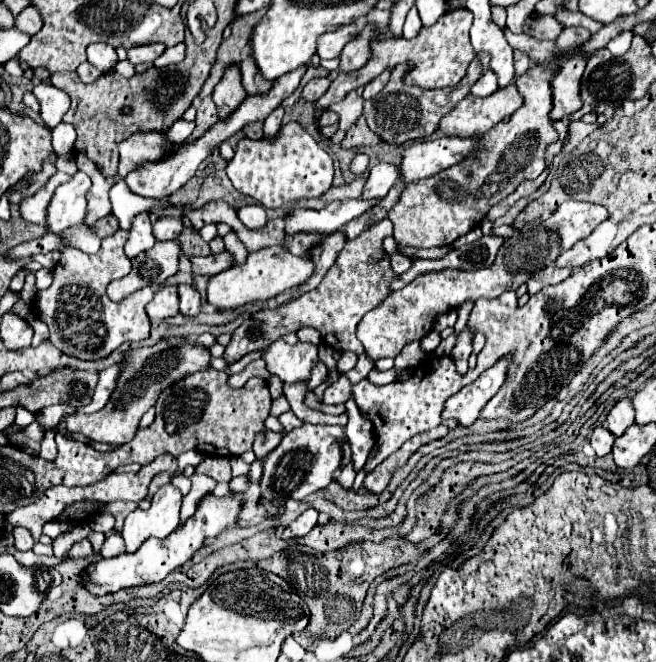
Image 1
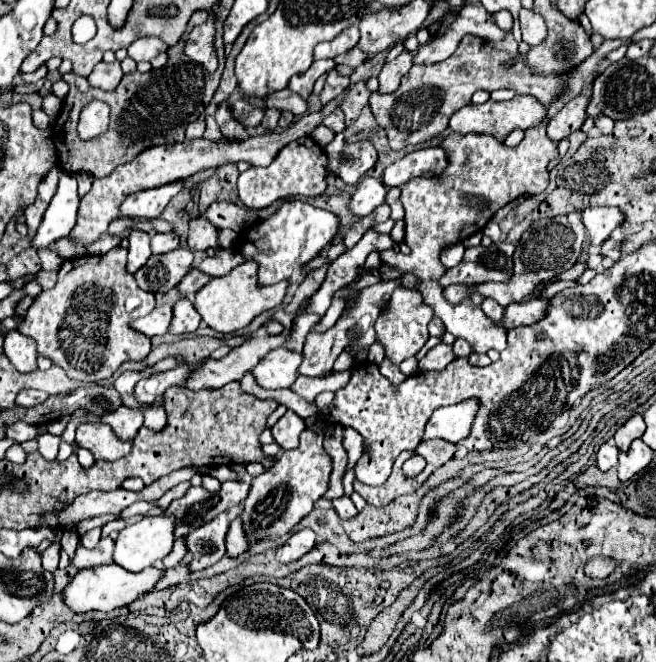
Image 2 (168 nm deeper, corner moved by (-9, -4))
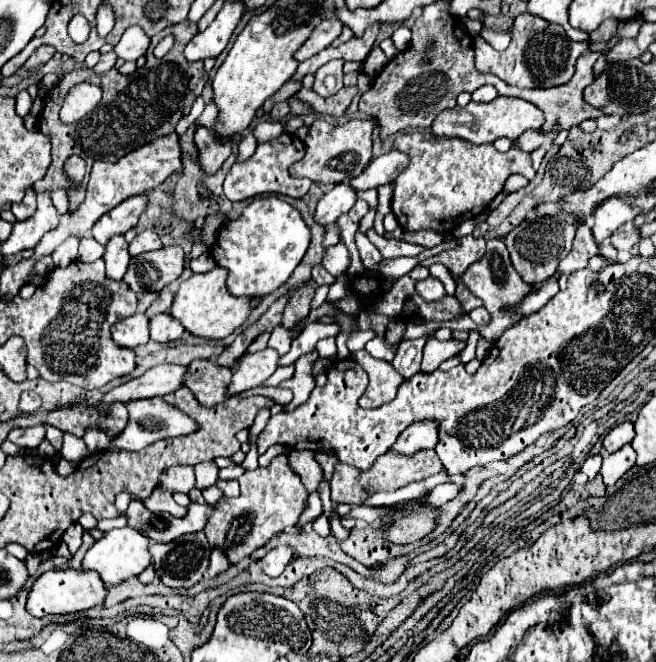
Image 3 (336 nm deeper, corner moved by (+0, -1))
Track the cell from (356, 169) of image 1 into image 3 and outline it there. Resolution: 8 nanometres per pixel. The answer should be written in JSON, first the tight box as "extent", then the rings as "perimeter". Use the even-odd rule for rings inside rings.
{"extent":[288,119,374,185],"perimeter":[[[316,119],[304,139],[306,153],[288,171],[292,177],[308,177],[314,183],[336,185],[360,175],[372,159],[372,131],[374,119],[350,119],[344,125],[332,125],[324,119]]]}

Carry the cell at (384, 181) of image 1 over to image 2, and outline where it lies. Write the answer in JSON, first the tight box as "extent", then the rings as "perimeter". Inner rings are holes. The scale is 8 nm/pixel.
{"extent":[351,176,387,216],"perimeter":[[[365,176],[365,178],[361,178],[359,188],[351,198],[351,210],[355,216],[367,216],[377,206],[385,204],[385,196],[387,196],[385,182],[381,182],[381,178]]]}

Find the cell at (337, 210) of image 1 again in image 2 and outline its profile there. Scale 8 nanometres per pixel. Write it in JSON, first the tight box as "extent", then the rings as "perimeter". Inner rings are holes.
{"extent":[235,198,339,286],"perimeter":[[[293,198],[285,200],[271,218],[245,230],[239,236],[235,250],[243,254],[247,260],[259,262],[259,284],[267,286],[291,278],[295,266],[313,260],[325,246],[331,244],[331,240],[337,236],[337,230],[339,230],[337,214]]]}

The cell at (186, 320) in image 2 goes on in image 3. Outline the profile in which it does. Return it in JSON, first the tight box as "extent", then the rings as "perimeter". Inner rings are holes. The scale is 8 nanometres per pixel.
{"extent":[150,313,184,343],"perimeter":[[[168,313],[154,315],[150,319],[150,339],[158,343],[168,343],[168,341],[178,341],[184,333],[184,327],[172,319]]]}

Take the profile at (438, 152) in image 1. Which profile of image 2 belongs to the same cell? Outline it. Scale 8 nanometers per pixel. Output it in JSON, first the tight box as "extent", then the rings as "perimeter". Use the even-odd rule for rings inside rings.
{"extent":[383,146,447,188],"perimeter":[[[441,146],[435,148],[421,148],[415,152],[405,154],[401,160],[397,160],[395,164],[387,166],[383,172],[383,182],[391,188],[391,186],[403,186],[405,182],[409,182],[411,178],[417,176],[441,176],[441,172],[445,172],[447,162],[447,154]]]}

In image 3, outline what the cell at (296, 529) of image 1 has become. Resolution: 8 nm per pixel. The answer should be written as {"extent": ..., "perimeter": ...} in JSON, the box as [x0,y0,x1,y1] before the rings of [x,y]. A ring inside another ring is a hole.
{"extent":[260,545,292,577],"perimeter":[[[280,545],[272,551],[268,551],[260,561],[262,561],[262,571],[268,575],[268,577],[278,577],[284,567],[290,563],[292,559],[292,549],[288,545]]]}

